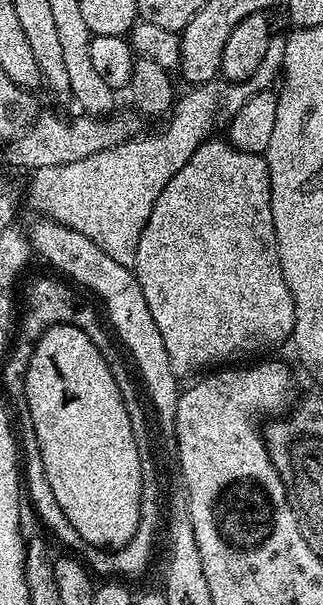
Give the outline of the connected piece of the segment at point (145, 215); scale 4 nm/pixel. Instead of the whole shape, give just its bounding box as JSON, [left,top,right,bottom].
[28,35,285,267]

